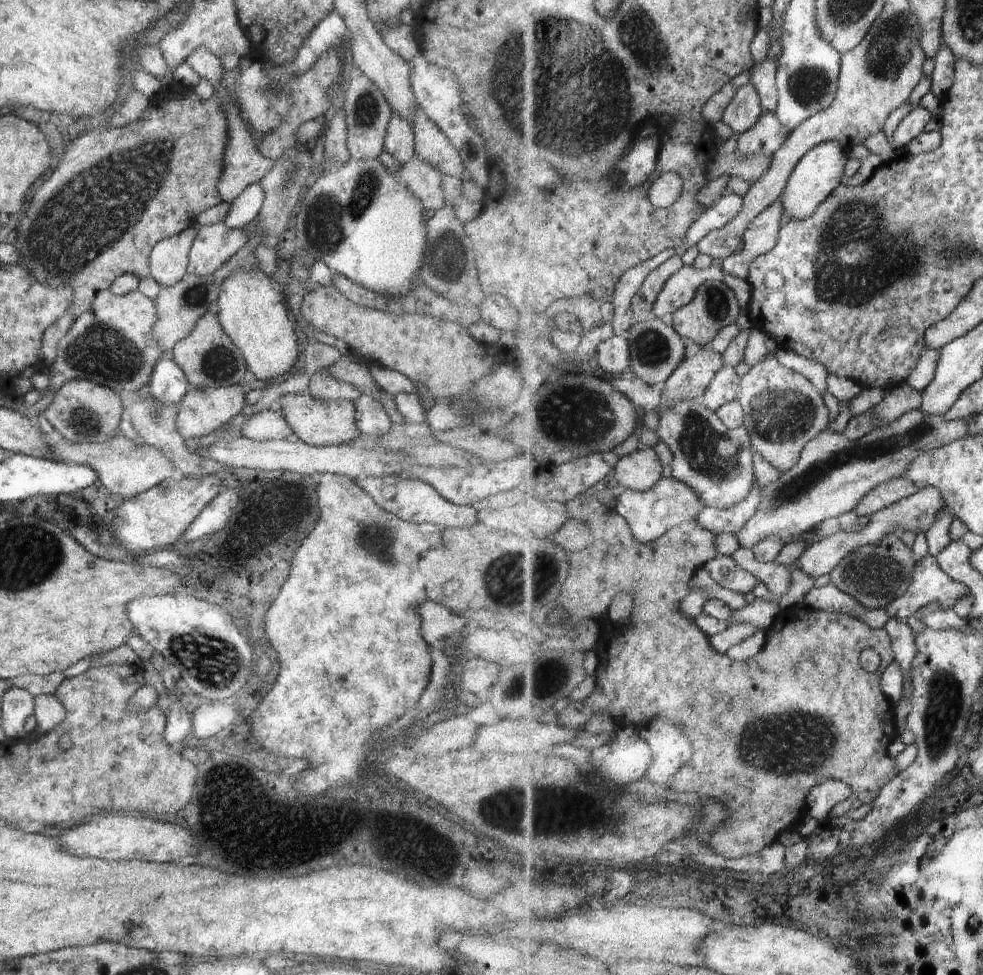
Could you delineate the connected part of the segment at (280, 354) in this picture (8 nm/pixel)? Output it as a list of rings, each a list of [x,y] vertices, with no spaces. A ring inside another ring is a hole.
[[[255,267],[246,272],[240,268],[230,274],[221,285],[221,292],[215,306],[222,329],[241,350],[247,369],[260,380],[270,383],[287,377],[298,358],[298,340],[291,319],[291,312],[285,303],[283,290],[279,285]]]

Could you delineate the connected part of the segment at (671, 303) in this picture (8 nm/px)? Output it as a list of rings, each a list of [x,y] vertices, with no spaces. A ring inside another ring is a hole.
[[[686,265],[668,280],[657,301],[653,317],[662,318],[668,325],[674,325],[675,315],[696,299],[700,288],[709,281],[723,281],[724,275],[722,265],[708,268]]]

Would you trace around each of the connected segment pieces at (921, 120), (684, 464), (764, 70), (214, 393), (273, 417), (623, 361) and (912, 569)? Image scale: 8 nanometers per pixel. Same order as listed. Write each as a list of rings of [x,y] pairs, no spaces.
[[[921,105],[900,124],[896,133],[891,136],[890,144],[894,150],[900,150],[910,145],[918,136],[921,136],[930,124],[930,120],[937,117],[937,113]]]
[[[683,399],[674,406],[664,406],[660,412],[660,436],[666,440],[676,454],[676,462],[672,463],[673,476],[676,479],[685,481],[696,490],[707,509],[726,510],[737,507],[745,499],[749,499],[753,489],[757,486],[758,480],[753,464],[754,456],[751,454],[754,449],[748,428],[743,425],[740,429],[729,428],[721,417],[712,408],[709,408],[704,400]]]
[[[768,56],[762,63],[755,64],[750,79],[762,98],[765,111],[776,114],[779,108],[778,72],[779,60]]]
[[[240,385],[188,390],[177,404],[176,427],[180,437],[184,440],[202,438],[238,417],[247,404],[245,393],[246,389]]]
[[[275,406],[272,409],[250,415],[243,423],[241,434],[252,441],[288,439],[293,433],[284,416]]]
[[[616,335],[605,341],[598,352],[600,366],[610,375],[622,374],[629,376],[632,373],[631,343],[626,335]]]
[[[893,533],[881,544],[867,545],[858,548],[849,558],[834,570],[832,583],[856,598],[864,609],[888,609],[890,604],[905,596],[915,580],[918,560],[914,548],[910,548],[904,540],[900,540]]]

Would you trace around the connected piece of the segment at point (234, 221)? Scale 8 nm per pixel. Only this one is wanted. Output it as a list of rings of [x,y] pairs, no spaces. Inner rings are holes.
[[[259,183],[248,186],[231,204],[231,210],[223,221],[227,228],[242,229],[250,226],[263,208],[265,191]]]

